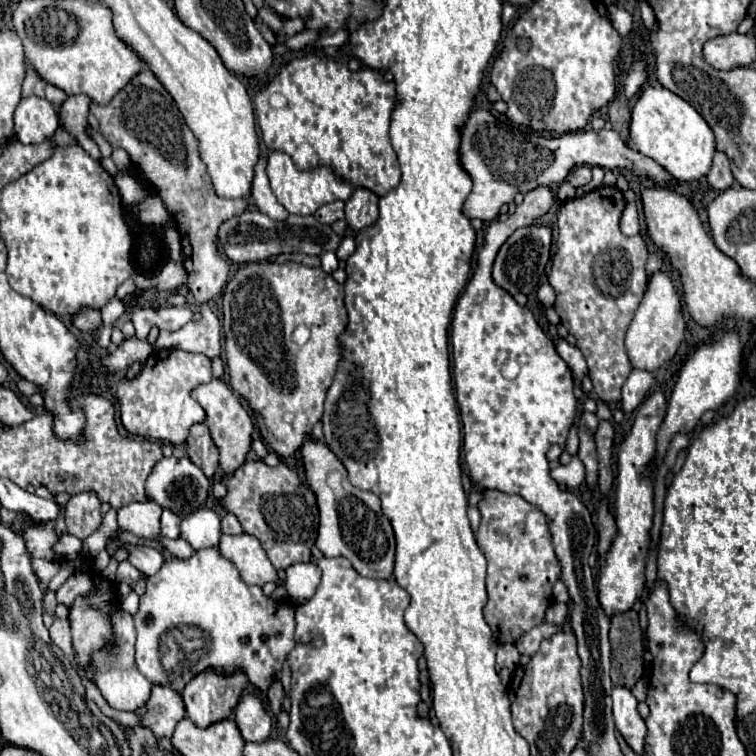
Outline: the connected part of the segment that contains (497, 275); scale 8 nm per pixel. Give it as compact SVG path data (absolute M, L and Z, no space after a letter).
M530 225L530 227L522 227L514 231L496 255L496 261L492 267L494 283L502 287L504 291L508 291L510 295L516 295L516 293L530 295L532 291L536 291L540 277L544 275L546 263L550 259L550 247L552 247L552 229L550 227Z

